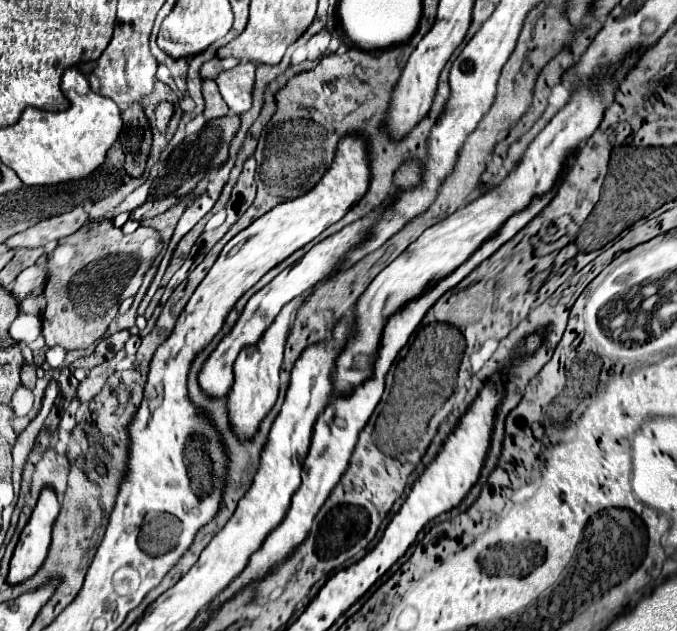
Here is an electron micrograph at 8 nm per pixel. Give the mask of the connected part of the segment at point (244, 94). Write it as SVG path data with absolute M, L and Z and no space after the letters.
M240 62L238 66L220 72L216 84L220 96L228 104L230 112L242 114L252 106L252 88L254 88L254 62Z

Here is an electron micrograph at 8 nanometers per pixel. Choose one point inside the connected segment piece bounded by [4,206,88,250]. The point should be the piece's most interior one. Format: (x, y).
(57, 227)

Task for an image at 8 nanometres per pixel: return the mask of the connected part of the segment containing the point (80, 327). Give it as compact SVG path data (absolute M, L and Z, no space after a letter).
M100 220L84 226L56 250L56 254L60 254L66 246L70 248L70 252L66 252L68 256L50 254L48 282L44 286L48 304L42 316L42 336L46 338L46 346L76 350L88 348L102 338L108 324L116 318L120 302L138 292L146 270L152 266L160 248L152 248L154 244L148 244L148 240L156 236L160 234L154 228L144 226L126 236L112 224L112 220Z

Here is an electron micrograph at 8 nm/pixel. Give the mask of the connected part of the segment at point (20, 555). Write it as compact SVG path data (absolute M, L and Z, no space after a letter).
M44 488L10 560L10 572L6 578L10 586L32 578L40 570L40 564L44 564L44 556L48 556L48 548L52 542L52 524L58 512L60 504L54 490Z

